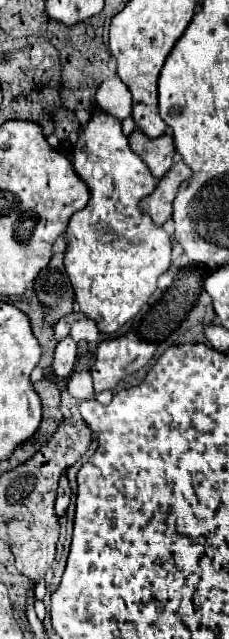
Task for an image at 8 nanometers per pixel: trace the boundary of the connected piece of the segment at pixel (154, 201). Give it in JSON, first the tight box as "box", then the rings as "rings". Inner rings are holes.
{"box":[141,162,191,226],"rings":[[[183,162],[173,164],[169,168],[169,172],[157,182],[157,188],[141,200],[141,212],[149,214],[153,218],[153,222],[157,226],[161,226],[165,220],[171,218],[171,212],[173,212],[171,206],[173,206],[173,200],[177,196],[181,182],[185,182],[189,178],[191,178],[189,166],[185,166]]]}

